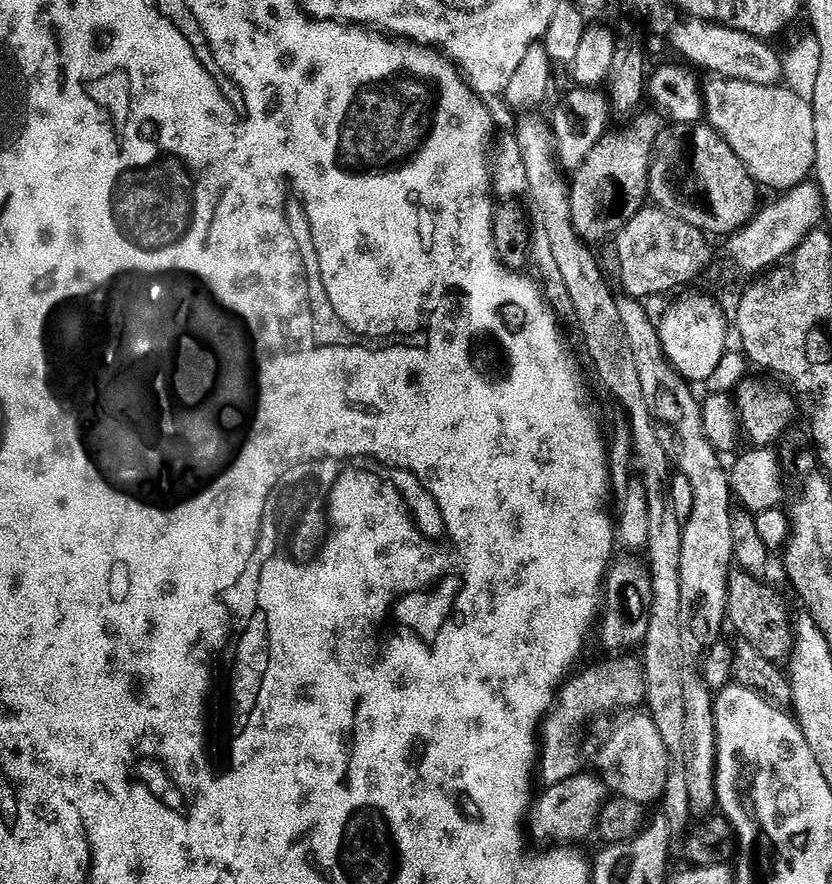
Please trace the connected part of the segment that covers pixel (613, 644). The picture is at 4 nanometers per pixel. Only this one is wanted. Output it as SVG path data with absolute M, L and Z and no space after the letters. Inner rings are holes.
M636 556L617 557L605 577L604 603L599 625L602 642L608 649L614 650L613 652L622 652L632 649L630 647L634 644L638 646L643 643L647 634L647 616L651 599L651 574L647 563L641 557L640 559Z

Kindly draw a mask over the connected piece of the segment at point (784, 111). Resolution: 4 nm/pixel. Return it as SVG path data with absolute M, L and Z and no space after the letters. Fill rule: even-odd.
M712 78L704 88L704 115L707 127L713 128L741 163L746 158L762 158L760 152L772 152L772 168L816 167L814 114L812 105L785 86L762 86L741 80ZM758 148L760 152L752 154Z

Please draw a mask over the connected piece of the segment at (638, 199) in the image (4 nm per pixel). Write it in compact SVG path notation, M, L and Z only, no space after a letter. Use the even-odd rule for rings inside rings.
M655 110L637 111L625 128L613 127L586 154L586 162L571 177L569 194L573 229L585 242L615 237L626 222L646 207L649 176L657 155L656 139L664 132L665 117Z

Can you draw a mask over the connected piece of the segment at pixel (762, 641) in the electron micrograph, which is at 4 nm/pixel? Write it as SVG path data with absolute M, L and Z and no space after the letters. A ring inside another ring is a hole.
M751 574L739 576L739 580L733 579L728 587L729 625L738 632L737 637L749 641L762 658L774 665L785 663L791 657L796 642L792 638L790 612L783 596Z

